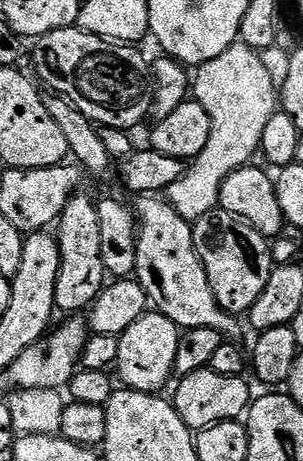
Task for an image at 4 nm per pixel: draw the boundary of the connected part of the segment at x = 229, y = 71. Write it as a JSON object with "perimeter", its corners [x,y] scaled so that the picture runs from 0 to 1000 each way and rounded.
{"perimeter":[[[779,89],[726,124],[700,124],[700,132],[667,139],[650,148],[634,171],[634,206],[673,236],[686,236],[686,254],[700,262],[700,289],[686,297],[686,315],[634,351],[604,369],[594,393],[581,393],[541,416],[545,430],[594,462],[594,471],[630,479],[673,471],[690,458],[719,449],[726,410],[746,386],[779,367],[815,360],[835,336],[855,334],[871,297],[871,271],[904,252],[911,239],[911,191],[898,167],[871,152],[871,132],[861,117],[825,102],[809,102],[792,89]]]}

